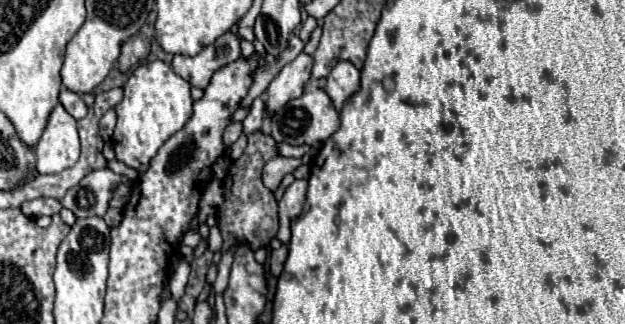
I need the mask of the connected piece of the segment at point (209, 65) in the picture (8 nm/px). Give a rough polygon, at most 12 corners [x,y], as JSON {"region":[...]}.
{"region":[[226,32],[196,56],[176,54],[172,68],[206,88],[214,72],[240,56],[240,38]]}

